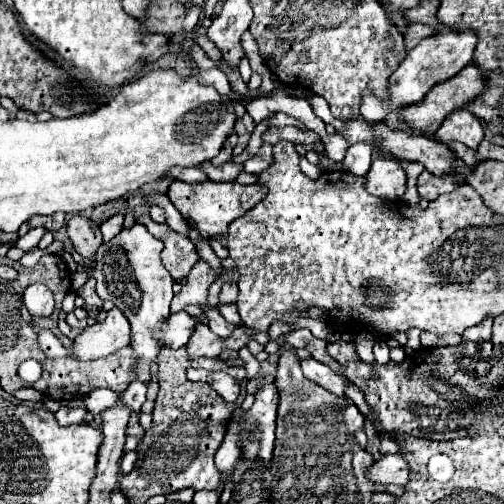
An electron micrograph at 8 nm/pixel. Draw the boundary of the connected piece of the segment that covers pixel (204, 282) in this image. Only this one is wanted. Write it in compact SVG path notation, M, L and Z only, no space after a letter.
M199 260L193 270L187 276L187 284L183 286L183 290L179 294L175 294L173 302L171 302L171 312L181 312L185 306L195 304L201 306L207 300L207 288L219 280L225 274L225 270L221 274L217 274L205 260Z

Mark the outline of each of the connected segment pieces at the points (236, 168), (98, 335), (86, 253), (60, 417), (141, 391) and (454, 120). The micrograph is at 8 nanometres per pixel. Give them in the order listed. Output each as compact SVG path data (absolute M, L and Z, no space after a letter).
M203 162L203 164L199 164L199 168L213 182L229 182L229 180L235 180L237 174L243 170L241 164L233 164L233 162L225 162L221 166L213 166L211 162Z
M113 308L107 312L107 318L103 322L87 326L73 340L73 348L67 350L67 356L73 356L77 360L97 360L125 346L129 346L127 318L123 318L121 310Z
M73 216L67 222L67 234L69 234L75 250L83 256L85 270L91 270L91 258L95 256L97 248L103 244L99 226L83 216Z
M59 408L59 412L55 414L55 418L57 418L57 424L59 426L71 426L71 424L79 424L79 422L83 422L83 416L85 416L87 412L85 410L71 410L71 408Z
M135 380L135 382L131 382L131 386L121 394L121 402L127 404L131 410L139 412L141 406L143 406L143 402L145 402L145 392L147 392L147 384Z
M457 110L455 114L449 114L441 128L433 134L433 138L437 142L461 142L471 150L477 150L479 142L483 140L483 126L481 120L475 118L471 112L467 110Z

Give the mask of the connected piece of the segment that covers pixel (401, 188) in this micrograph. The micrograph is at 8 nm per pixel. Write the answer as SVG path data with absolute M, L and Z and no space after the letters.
M375 156L371 170L365 176L365 190L371 196L399 200L405 192L405 170L391 158Z

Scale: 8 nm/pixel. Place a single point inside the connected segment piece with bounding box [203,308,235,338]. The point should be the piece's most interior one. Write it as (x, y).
(217, 323)

